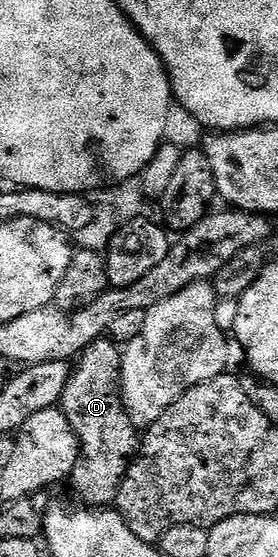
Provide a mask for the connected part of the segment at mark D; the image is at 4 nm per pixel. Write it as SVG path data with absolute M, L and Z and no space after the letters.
M101 338L86 346L86 350L80 353L71 369L59 403L66 418L70 418L70 426L74 426L74 434L80 437L80 457L72 471L70 484L76 487L77 494L84 499L83 503L93 508L115 505L126 470L138 451L138 429L124 405L124 393L120 391L121 355L121 345L111 338Z

